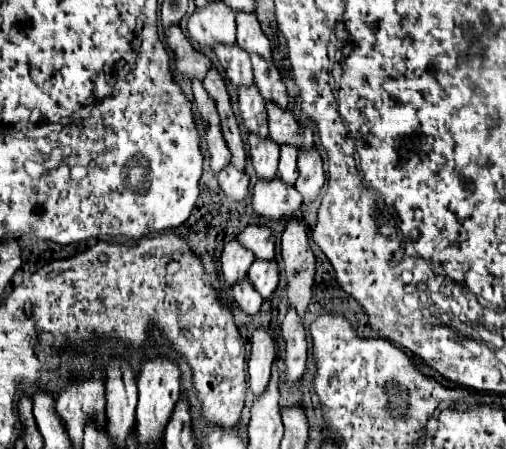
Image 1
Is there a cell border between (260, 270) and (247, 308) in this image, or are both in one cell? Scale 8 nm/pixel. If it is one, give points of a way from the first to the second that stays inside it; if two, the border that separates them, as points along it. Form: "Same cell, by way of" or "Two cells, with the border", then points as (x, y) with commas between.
Two cells, with the border (247, 277), (248, 280), (252, 283), (252, 286), (256, 289), (256, 292), (260, 293), (260, 296), (263, 298), (263, 301)

